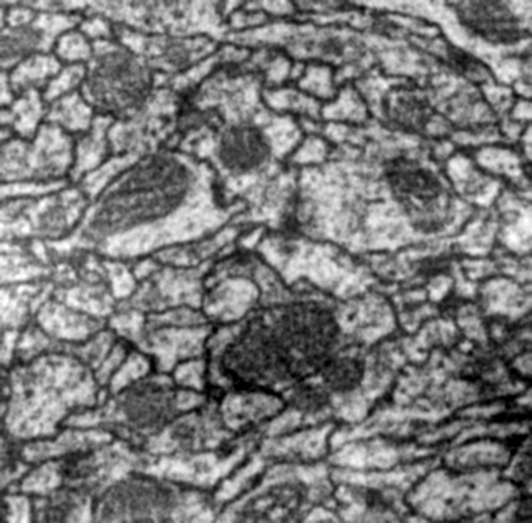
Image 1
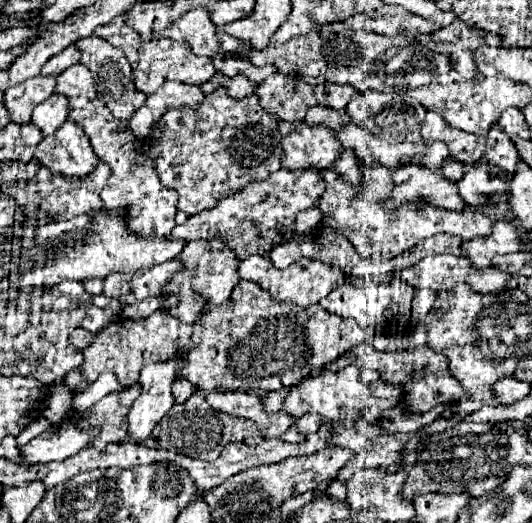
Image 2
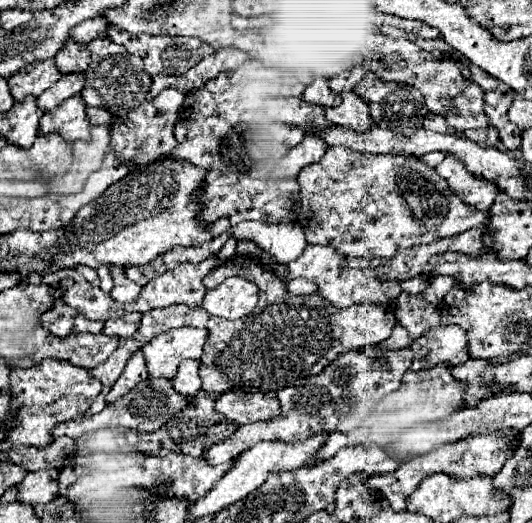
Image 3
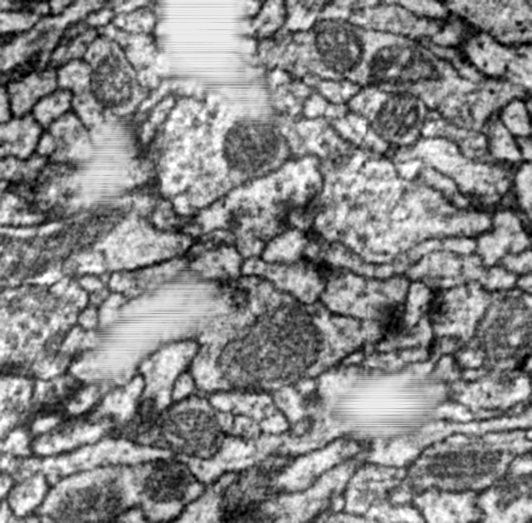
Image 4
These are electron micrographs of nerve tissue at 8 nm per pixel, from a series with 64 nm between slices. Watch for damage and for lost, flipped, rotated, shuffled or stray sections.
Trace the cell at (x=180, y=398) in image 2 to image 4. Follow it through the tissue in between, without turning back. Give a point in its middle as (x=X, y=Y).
(x=184, y=387)

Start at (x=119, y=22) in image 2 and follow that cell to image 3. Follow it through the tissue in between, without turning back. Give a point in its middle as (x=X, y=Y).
(x=162, y=55)

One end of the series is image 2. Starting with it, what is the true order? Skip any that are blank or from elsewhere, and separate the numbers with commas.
2, 4, 3, 1

